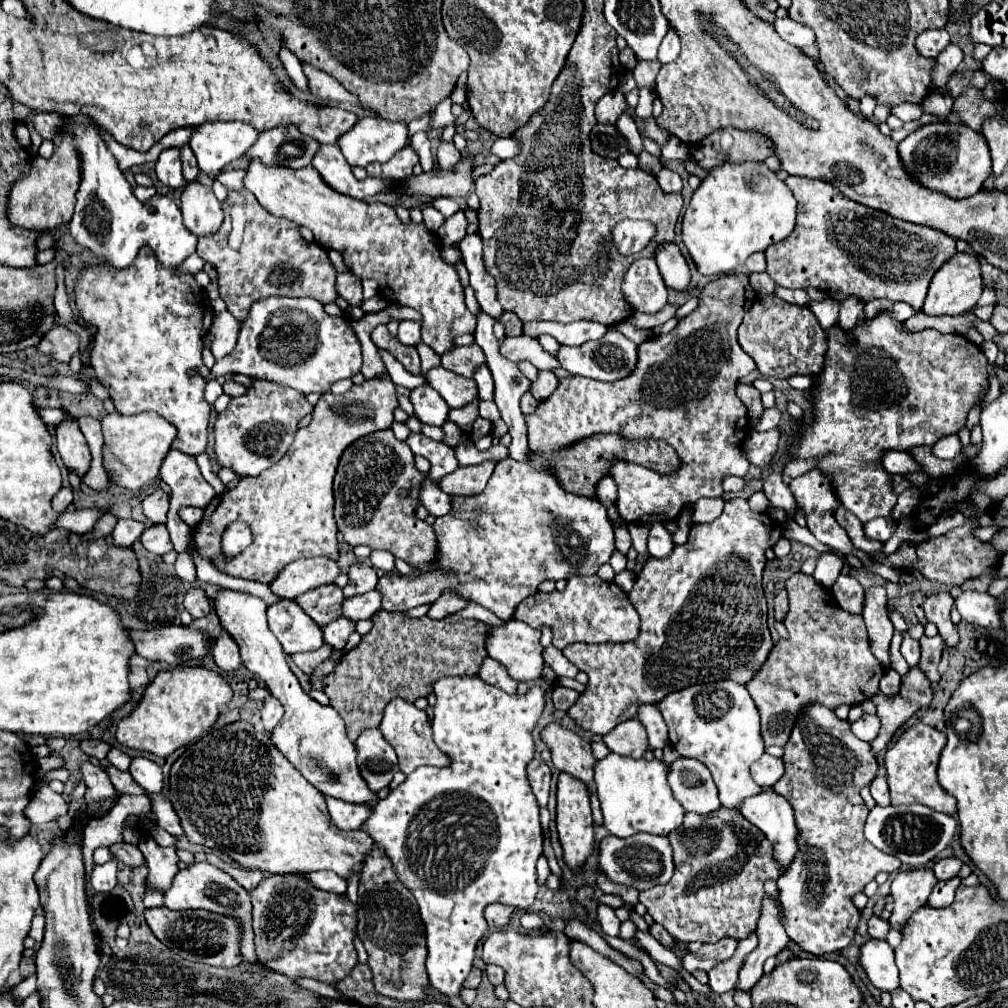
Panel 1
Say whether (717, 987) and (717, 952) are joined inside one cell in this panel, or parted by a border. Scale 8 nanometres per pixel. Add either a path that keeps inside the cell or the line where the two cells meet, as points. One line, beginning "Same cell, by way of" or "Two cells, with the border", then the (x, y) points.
Two cells, with the border (707, 972), (710, 971), (710, 969), (713, 969), (715, 966), (717, 966), (717, 964), (723, 963), (724, 961), (733, 958), (734, 955)

